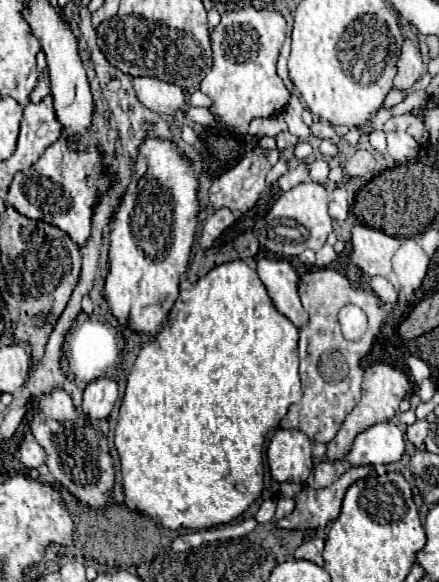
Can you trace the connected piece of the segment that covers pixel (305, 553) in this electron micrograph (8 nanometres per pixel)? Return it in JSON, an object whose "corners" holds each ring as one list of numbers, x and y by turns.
{"corners":[[311,538,307,542,303,542,297,550,295,550,295,558,297,560,309,560,317,566,324,566,323,558,321,558,321,552,323,552,325,541,321,538]]}

